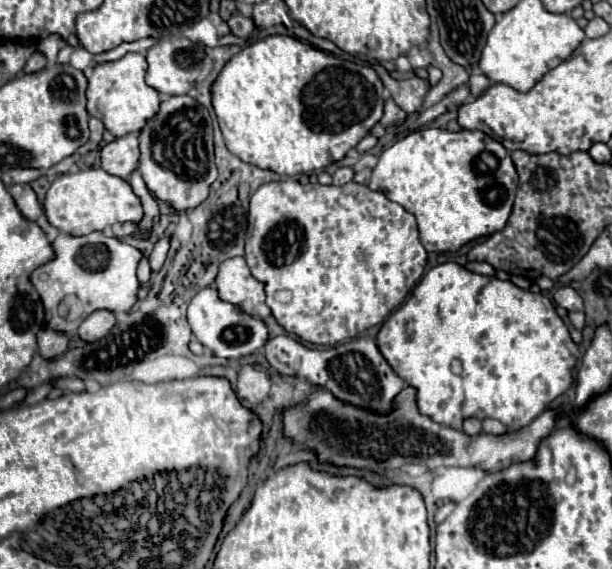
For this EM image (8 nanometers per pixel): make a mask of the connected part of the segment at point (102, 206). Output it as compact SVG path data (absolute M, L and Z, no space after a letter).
M80 169L78 173L60 175L48 189L44 199L44 213L50 225L68 235L88 235L102 231L114 223L138 223L142 219L140 197L132 191L126 179L108 175L104 169Z

